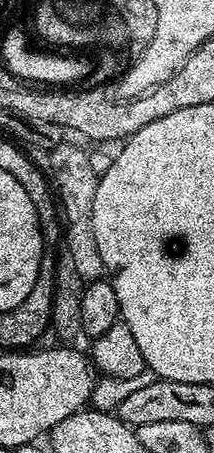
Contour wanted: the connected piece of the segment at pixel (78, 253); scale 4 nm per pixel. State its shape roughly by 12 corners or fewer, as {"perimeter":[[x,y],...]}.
{"perimeter":[[77,145],[48,150],[63,249],[81,280],[107,270],[93,230],[98,170]]}

